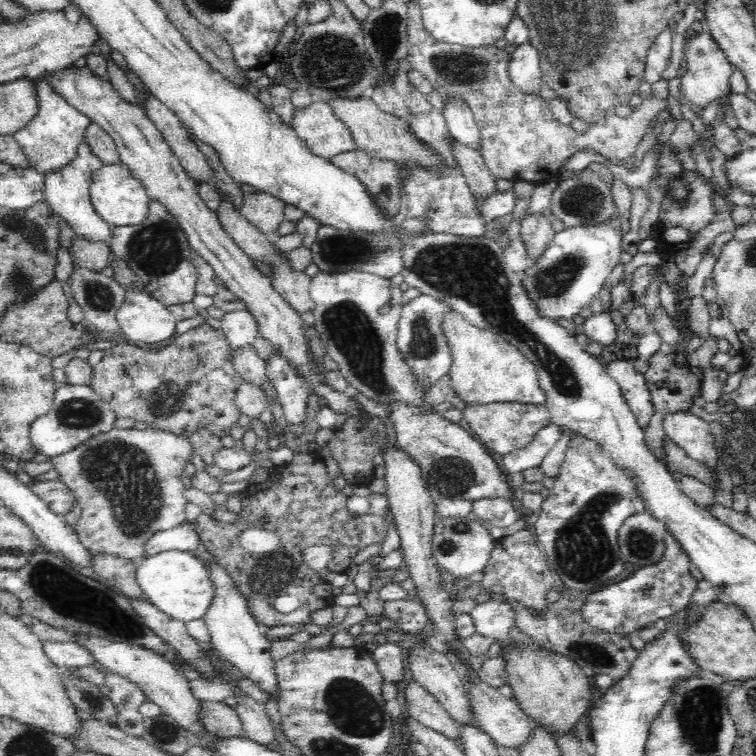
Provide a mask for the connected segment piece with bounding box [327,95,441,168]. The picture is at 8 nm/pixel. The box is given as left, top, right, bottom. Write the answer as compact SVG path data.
M367 95L354 98L340 97L330 99L327 103L331 106L336 118L352 133L355 149L364 151L364 154L370 158L396 160L397 162L418 161L422 167L438 168L441 164L437 155L434 155L425 144L418 142L411 135L404 121L379 110L377 104Z

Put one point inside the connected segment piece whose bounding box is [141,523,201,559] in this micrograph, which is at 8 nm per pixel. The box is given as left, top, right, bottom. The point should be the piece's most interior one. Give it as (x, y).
(183, 538)

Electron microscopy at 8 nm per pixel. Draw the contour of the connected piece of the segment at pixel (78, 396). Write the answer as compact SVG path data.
M66 384L62 388L56 389L51 409L44 415L37 418L30 427L29 437L37 453L44 454L50 459L70 453L70 449L78 446L93 434L110 430L114 427L117 416L110 410L110 405L98 396L89 385L70 385Z

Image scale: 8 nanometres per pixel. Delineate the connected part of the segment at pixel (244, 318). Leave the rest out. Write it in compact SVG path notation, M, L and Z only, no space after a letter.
M246 310L225 312L221 318L221 329L230 343L230 348L252 345L259 336L258 321Z

